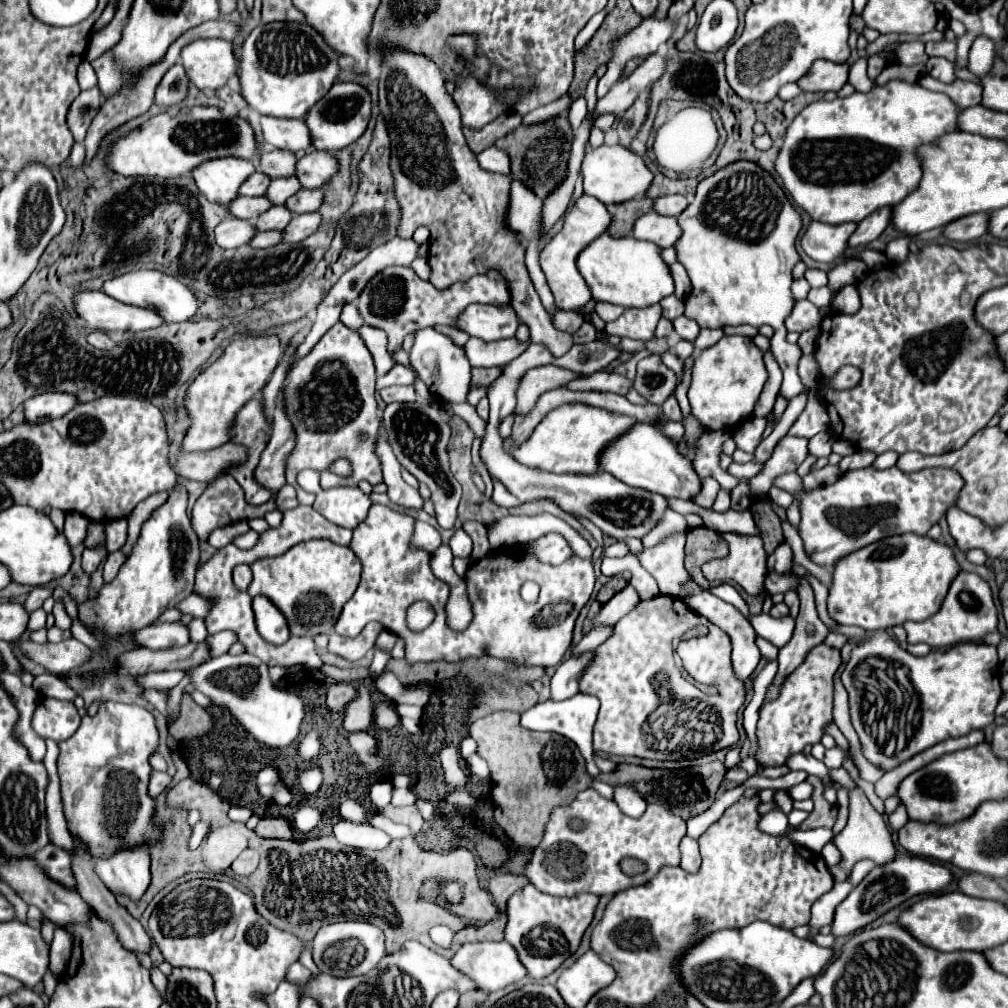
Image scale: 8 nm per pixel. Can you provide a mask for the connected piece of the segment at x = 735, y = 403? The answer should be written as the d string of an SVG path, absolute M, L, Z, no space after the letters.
M722 337L716 345L704 349L694 361L692 385L688 391L692 415L704 429L730 431L752 415L766 379L768 371L762 361L762 351L750 337Z

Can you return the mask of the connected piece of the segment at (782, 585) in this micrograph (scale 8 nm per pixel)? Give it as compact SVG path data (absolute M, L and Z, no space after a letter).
M786 573L786 575L768 575L764 581L764 587L768 593L784 593L790 587L798 587L798 577L794 573Z

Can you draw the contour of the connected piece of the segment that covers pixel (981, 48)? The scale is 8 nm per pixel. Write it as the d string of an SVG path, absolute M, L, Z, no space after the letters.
M976 37L976 41L970 47L970 63L968 69L978 75L984 77L984 73L990 73L994 63L994 41L990 41L990 37Z

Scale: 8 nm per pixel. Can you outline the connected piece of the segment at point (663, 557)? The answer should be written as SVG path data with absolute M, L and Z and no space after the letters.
M684 533L668 535L658 545L636 553L640 565L656 579L660 593L686 599L692 593L684 587L690 581L684 569Z

